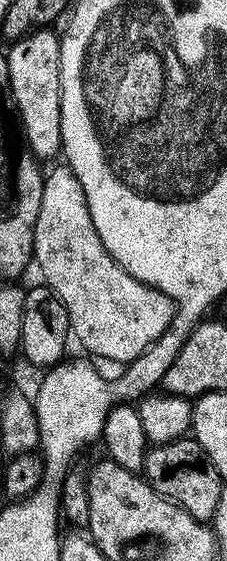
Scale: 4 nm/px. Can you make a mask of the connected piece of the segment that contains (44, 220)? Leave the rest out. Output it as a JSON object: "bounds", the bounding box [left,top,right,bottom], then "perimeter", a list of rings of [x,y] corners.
{"bounds":[32,163,176,363],"perimeter":[[[56,163],[47,170],[44,178],[44,190],[42,191],[42,207],[38,207],[38,219],[34,227],[34,247],[32,248],[32,256],[34,258],[35,268],[40,268],[43,284],[53,289],[58,295],[58,299],[62,299],[62,303],[68,312],[70,319],[70,333],[73,338],[80,340],[80,345],[88,353],[93,353],[96,357],[105,357],[108,361],[120,361],[119,363],[127,363],[133,361],[138,355],[142,355],[153,343],[160,338],[166,331],[166,327],[170,327],[176,315],[176,306],[172,304],[166,295],[162,295],[162,291],[158,291],[154,287],[150,287],[146,283],[142,283],[138,279],[134,279],[134,275],[130,275],[121,265],[106,251],[106,247],[102,243],[102,239],[98,239],[98,231],[94,231],[94,219],[90,219],[90,207],[86,203],[86,191],[82,191],[82,183],[78,183],[78,175],[74,175],[74,171],[67,163]]]}

